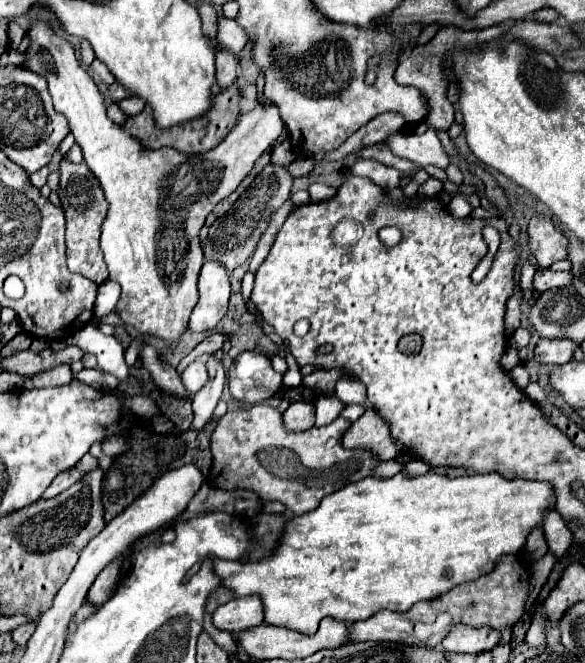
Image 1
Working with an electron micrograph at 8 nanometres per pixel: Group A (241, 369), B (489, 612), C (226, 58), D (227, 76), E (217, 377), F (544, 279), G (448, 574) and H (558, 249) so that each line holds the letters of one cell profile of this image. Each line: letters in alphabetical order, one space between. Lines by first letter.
A
B
C D
E
F
G
H

